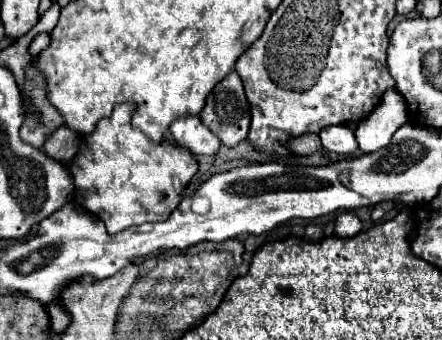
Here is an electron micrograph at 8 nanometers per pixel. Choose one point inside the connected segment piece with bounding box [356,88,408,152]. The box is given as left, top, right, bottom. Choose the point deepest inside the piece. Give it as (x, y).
(375, 132)

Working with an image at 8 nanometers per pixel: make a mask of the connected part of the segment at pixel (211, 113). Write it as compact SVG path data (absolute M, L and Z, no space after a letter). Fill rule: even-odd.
M230 72L208 94L206 108L202 108L200 118L224 146L232 148L248 136L250 104L236 72Z

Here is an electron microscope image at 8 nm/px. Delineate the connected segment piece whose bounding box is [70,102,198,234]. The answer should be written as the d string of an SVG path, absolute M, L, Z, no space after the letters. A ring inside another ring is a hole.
M126 102L118 104L112 112L110 118L102 118L94 132L84 136L84 146L88 146L94 152L94 158L88 160L84 154L76 154L70 172L74 178L74 196L76 202L88 212L100 216L104 220L108 234L116 234L124 228L130 228L134 224L144 224L144 222L160 222L170 216L170 212L180 204L182 192L192 180L192 176L198 172L198 162L192 158L192 152L184 152L184 148L178 148L178 144L172 142L152 142L148 136L144 136L140 130L136 130L130 120L132 112L136 110L136 104Z

